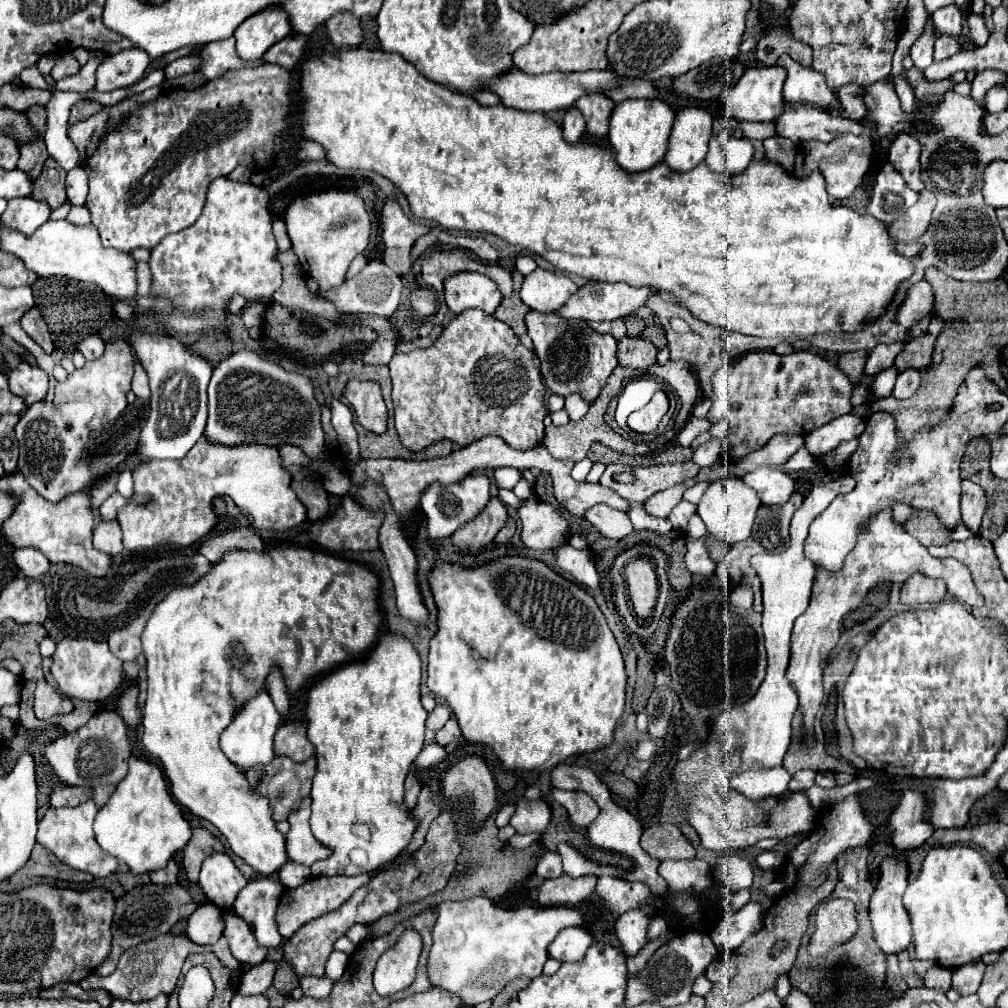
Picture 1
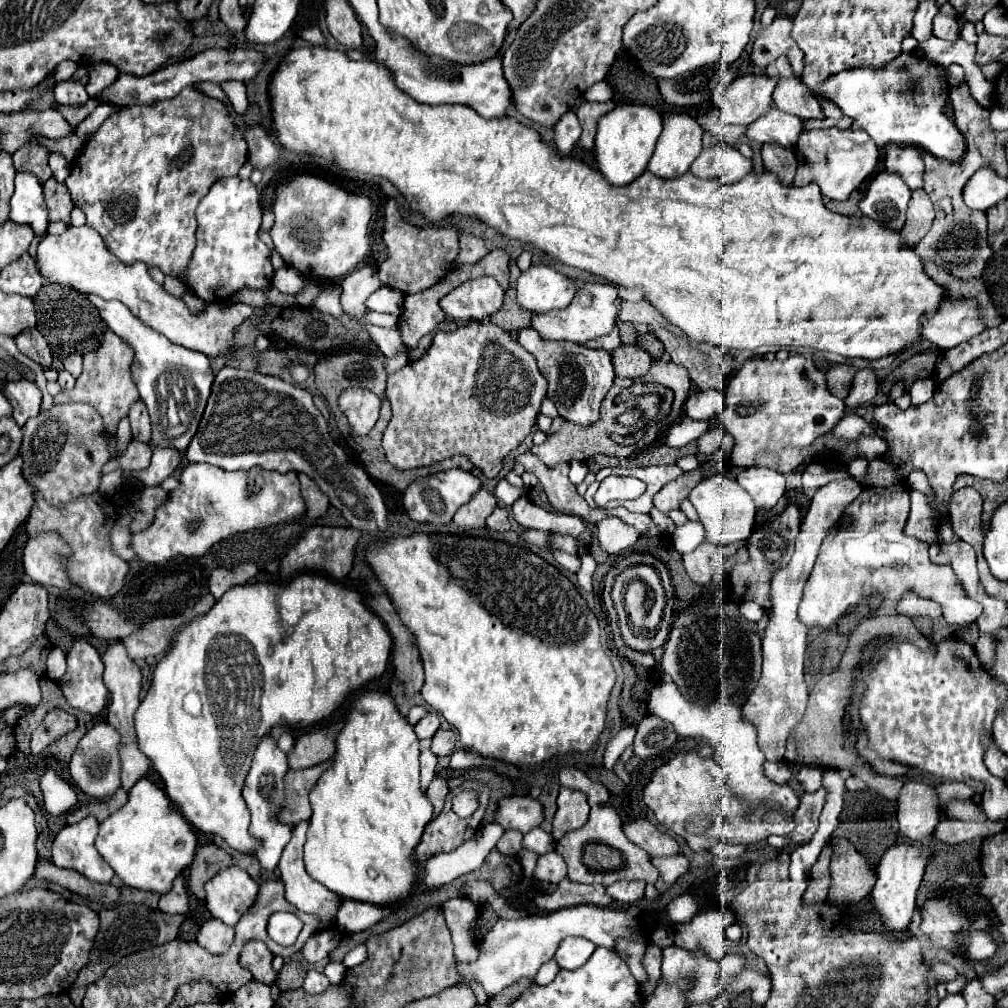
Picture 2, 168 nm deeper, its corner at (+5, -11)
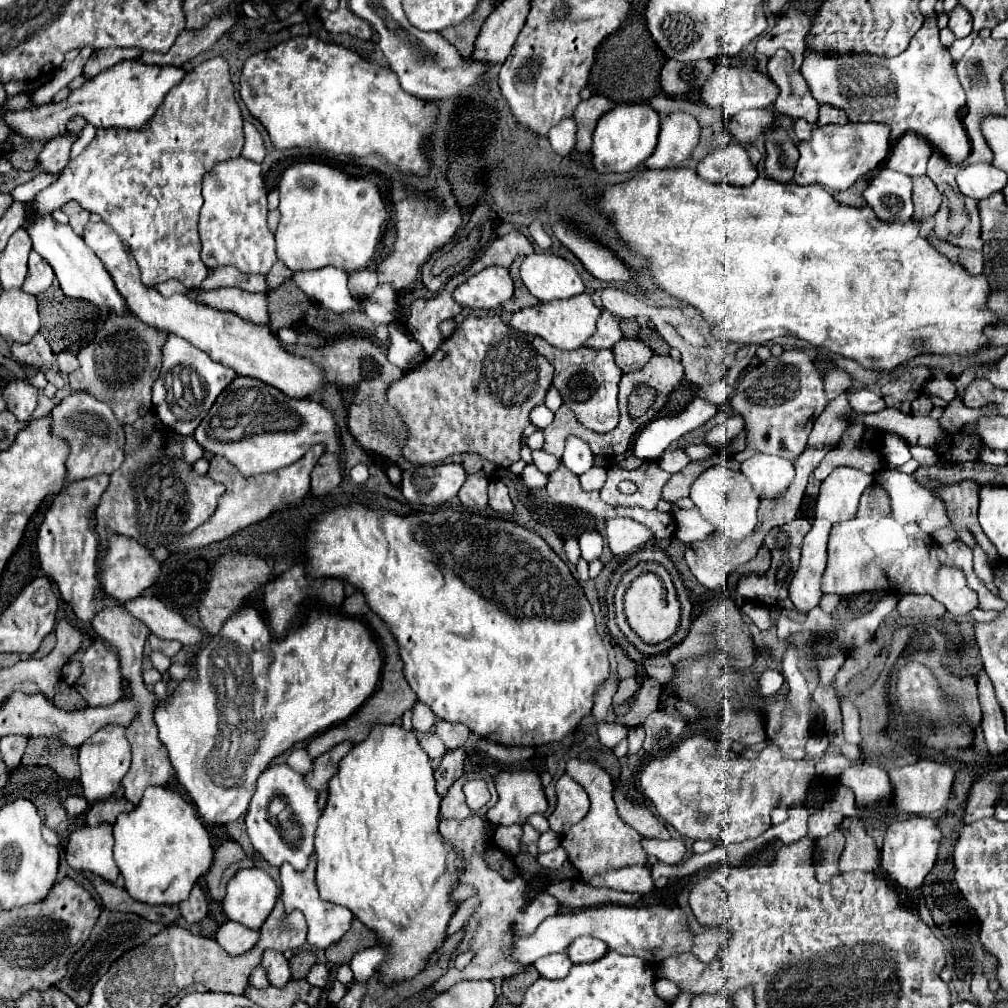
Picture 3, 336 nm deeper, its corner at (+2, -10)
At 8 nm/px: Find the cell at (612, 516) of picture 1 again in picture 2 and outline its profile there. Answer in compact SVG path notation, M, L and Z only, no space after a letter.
M609 516L597 522L597 538L605 552L621 554L639 540L639 532L633 526L623 524L619 518Z

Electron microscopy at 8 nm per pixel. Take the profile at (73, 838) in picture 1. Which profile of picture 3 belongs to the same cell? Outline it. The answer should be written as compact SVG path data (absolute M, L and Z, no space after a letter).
M100 823L96 827L82 827L70 833L66 845L66 863L72 869L86 869L106 881L116 881L120 871L112 859L112 825Z

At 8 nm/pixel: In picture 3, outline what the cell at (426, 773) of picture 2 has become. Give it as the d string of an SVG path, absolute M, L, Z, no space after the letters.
M426 733L426 735L420 739L420 745L422 745L422 749L428 753L428 757L430 757L432 761L440 761L442 755L446 753L446 747L444 747L444 743L436 737L436 733Z

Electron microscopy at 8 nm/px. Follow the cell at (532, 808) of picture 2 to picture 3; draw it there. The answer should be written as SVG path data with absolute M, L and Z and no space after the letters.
M502 771L494 777L498 803L488 809L492 825L526 825L530 815L546 813L548 801L540 777L532 771Z

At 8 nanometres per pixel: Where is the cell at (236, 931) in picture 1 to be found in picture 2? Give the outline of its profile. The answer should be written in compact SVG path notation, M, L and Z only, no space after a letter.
M247 942L241 952L241 966L245 966L255 980L263 984L273 984L277 980L277 972L271 966L273 952L263 942Z

